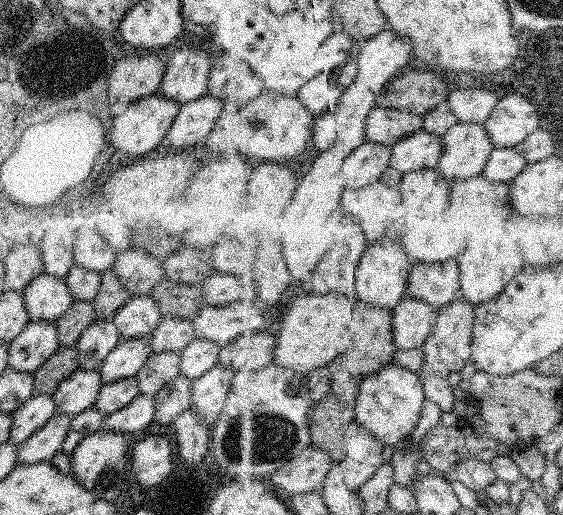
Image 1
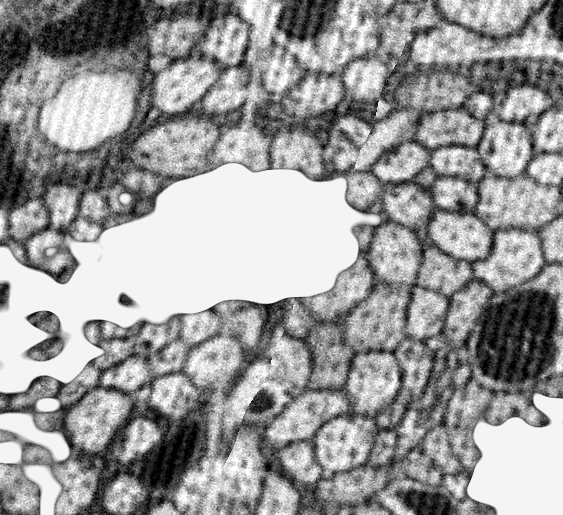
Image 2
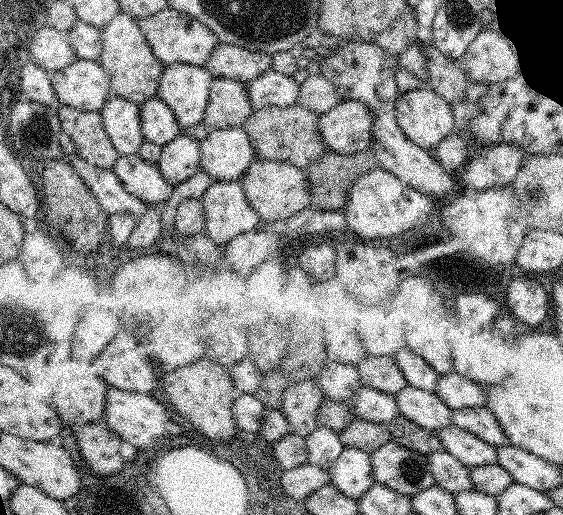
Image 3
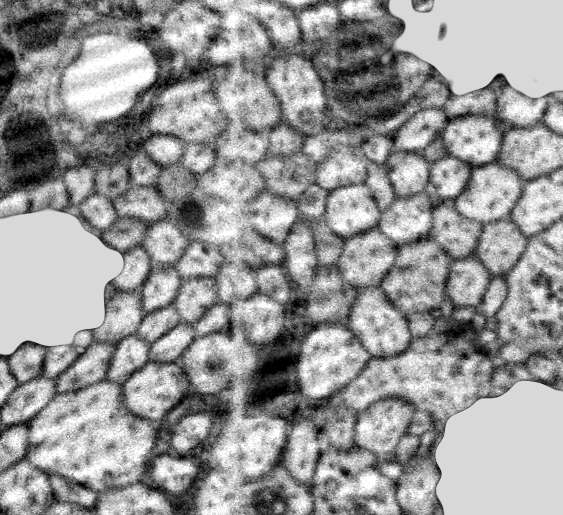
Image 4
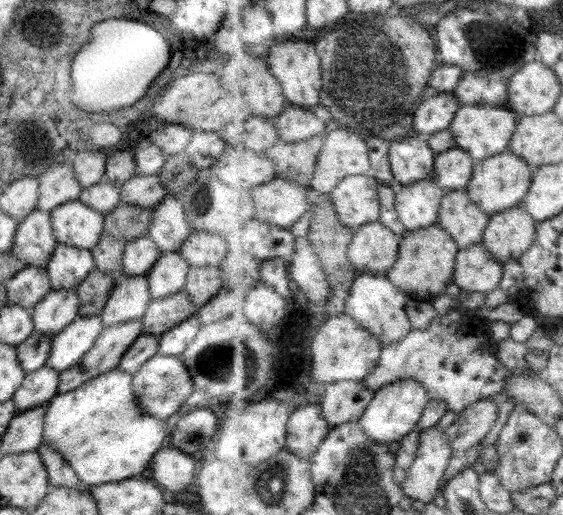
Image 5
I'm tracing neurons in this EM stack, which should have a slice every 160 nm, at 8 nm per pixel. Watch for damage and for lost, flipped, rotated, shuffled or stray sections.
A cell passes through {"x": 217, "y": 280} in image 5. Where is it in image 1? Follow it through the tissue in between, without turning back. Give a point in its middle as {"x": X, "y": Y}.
{"x": 161, "y": 368}

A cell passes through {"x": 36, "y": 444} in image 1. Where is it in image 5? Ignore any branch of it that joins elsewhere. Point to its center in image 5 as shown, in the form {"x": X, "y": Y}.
{"x": 105, "y": 356}

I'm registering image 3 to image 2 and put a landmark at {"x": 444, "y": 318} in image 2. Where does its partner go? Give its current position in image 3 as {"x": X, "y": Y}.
{"x": 279, "y": 82}

